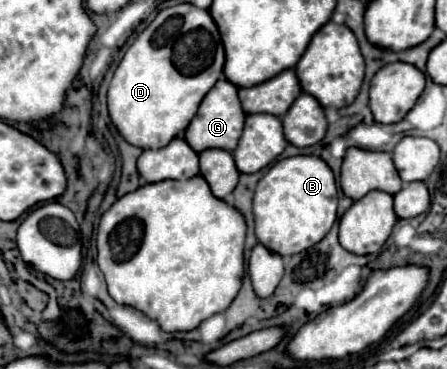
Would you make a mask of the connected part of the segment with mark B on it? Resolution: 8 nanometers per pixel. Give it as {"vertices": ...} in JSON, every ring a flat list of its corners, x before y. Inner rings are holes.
{"vertices":[[293,156,273,164,253,196,255,236,279,256,293,256,315,246,337,220,338,188,331,168,319,156]]}

